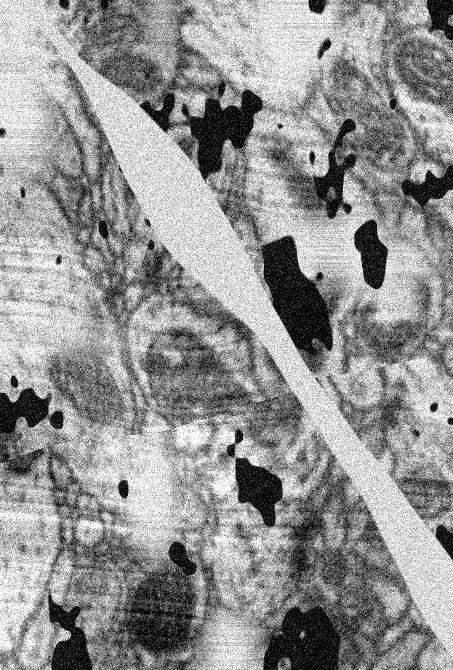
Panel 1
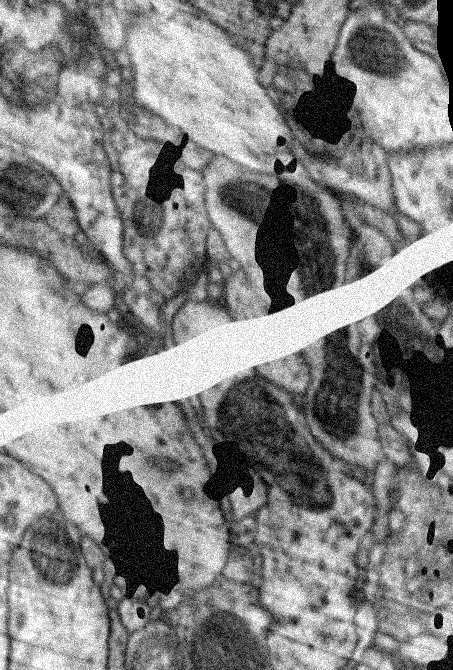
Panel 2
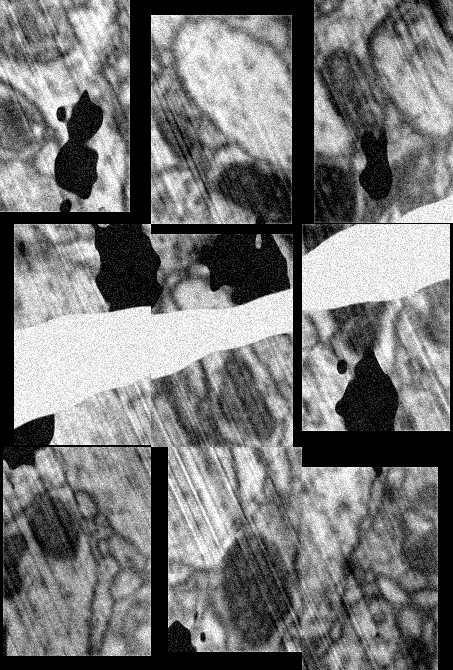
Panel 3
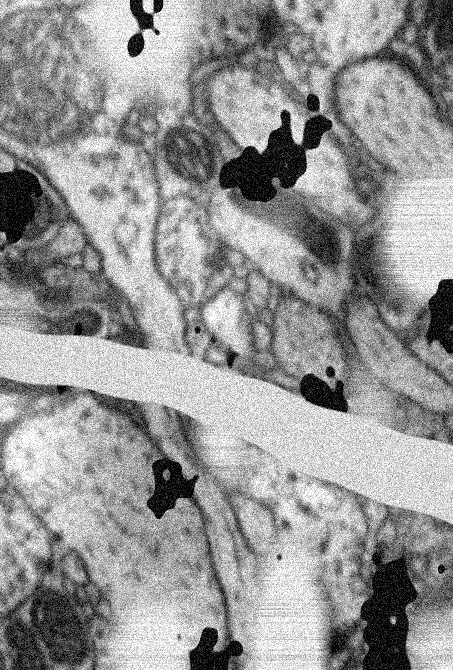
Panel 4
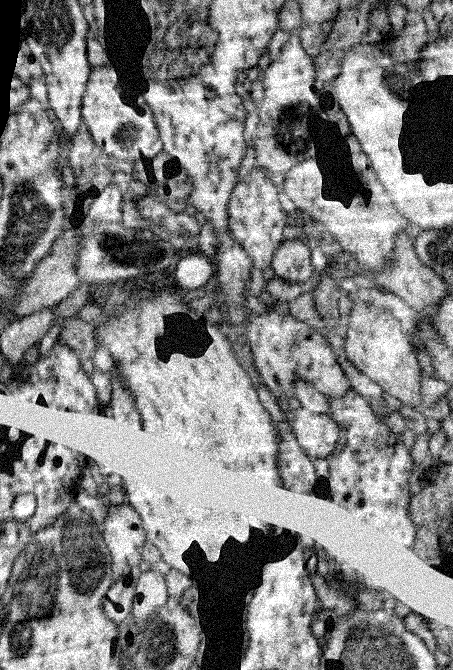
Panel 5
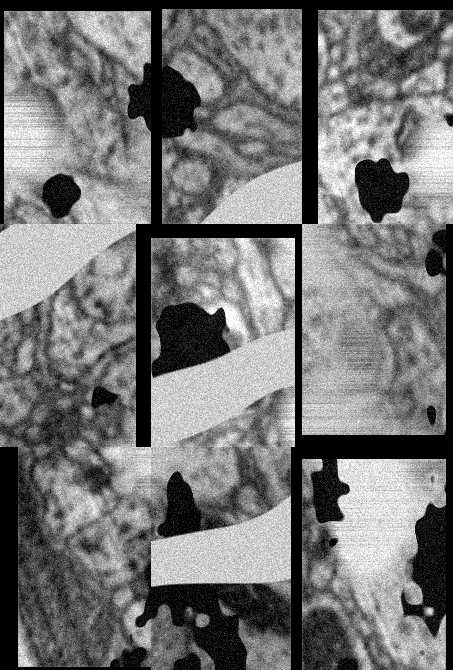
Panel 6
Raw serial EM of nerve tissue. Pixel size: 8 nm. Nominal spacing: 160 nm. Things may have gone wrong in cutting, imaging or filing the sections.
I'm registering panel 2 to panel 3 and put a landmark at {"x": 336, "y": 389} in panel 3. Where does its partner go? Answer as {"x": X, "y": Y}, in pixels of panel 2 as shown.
{"x": 324, "y": 469}

